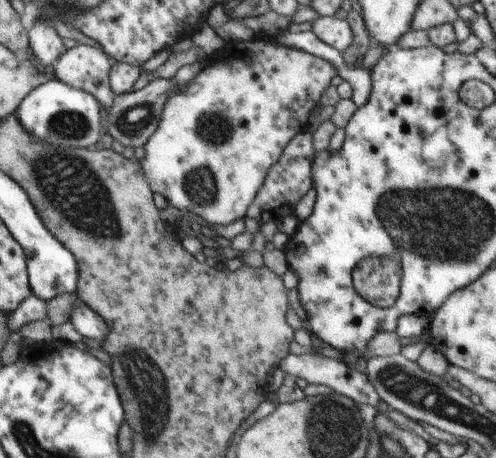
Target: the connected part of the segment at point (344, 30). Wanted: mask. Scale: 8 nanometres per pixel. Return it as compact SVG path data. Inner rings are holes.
M321 17L312 22L312 32L328 46L343 53L351 47L352 31L346 20L333 17Z

